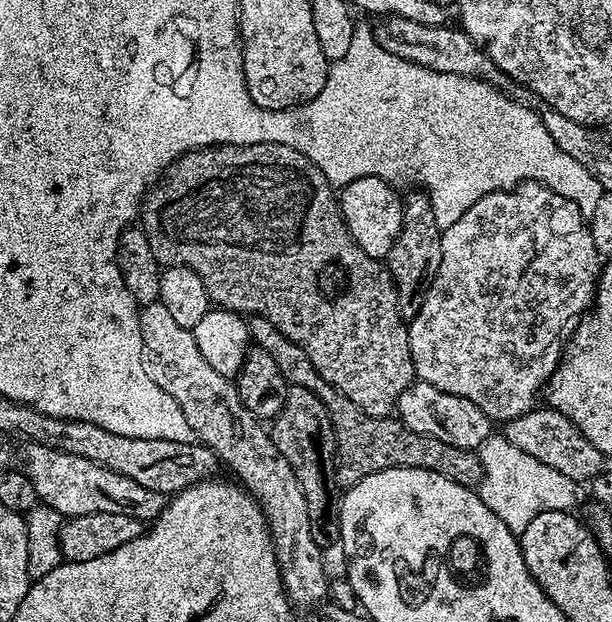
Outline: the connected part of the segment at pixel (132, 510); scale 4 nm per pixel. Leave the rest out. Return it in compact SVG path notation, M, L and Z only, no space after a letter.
M31 442L25 443L22 471L34 482L36 499L43 507L52 508L62 518L81 516L82 514L130 514L130 518L138 518L151 522L159 518L166 503L163 492L146 490L130 478L116 474L106 466L98 466L98 462L90 462L90 458L78 458L78 454L66 454L62 450L54 450L50 446L42 446Z

